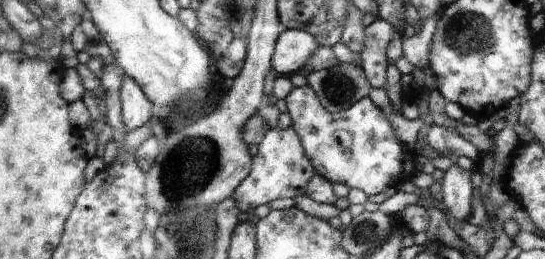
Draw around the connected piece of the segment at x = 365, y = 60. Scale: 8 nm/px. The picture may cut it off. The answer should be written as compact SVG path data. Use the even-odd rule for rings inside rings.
M378 18L366 29L366 41L364 41L366 47L360 64L372 89L385 89L386 71L390 64L386 49L394 37L396 37L395 27L382 18Z

